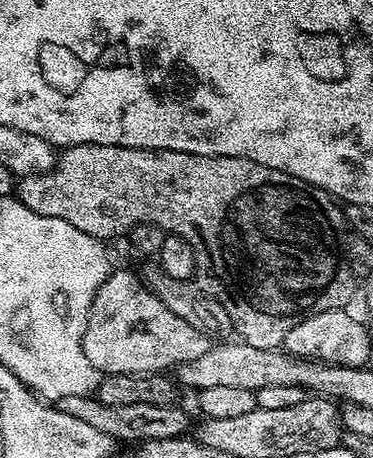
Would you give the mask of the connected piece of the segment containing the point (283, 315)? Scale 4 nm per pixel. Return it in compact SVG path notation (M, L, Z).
M80 144L65 147L57 155L53 168L48 172L25 175L17 183L16 196L24 205L32 208L32 212L56 220L68 220L68 224L72 224L72 228L80 228L80 232L93 238L110 240L114 234L114 221L117 220L118 214L126 213L127 223L150 222L153 226L158 226L161 230L166 231L167 234L175 234L188 240L188 244L192 244L192 252L196 252L194 278L198 287L204 292L208 292L208 296L220 300L220 304L224 304L224 312L228 312L237 337L252 348L279 349L284 336L288 336L288 331L296 328L296 324L300 324L300 320L320 312L349 307L351 305L349 302L354 298L356 275L350 269L349 262L346 261L340 242L338 246L338 230L334 227L334 213L337 212L339 203L327 190L321 190L318 186L309 186L304 180L283 170L256 164L256 160L244 160L236 156L196 156L179 150L141 150L140 148L105 146L104 144Z

